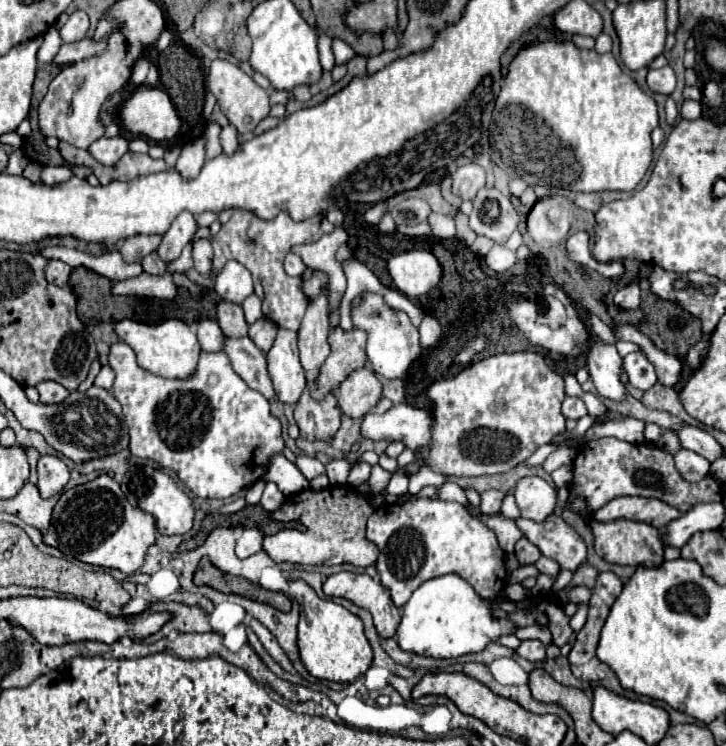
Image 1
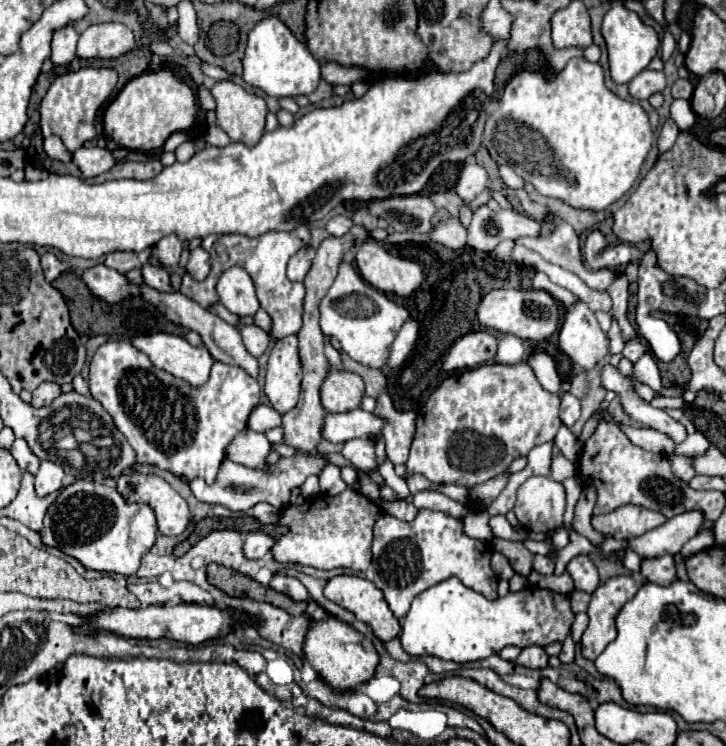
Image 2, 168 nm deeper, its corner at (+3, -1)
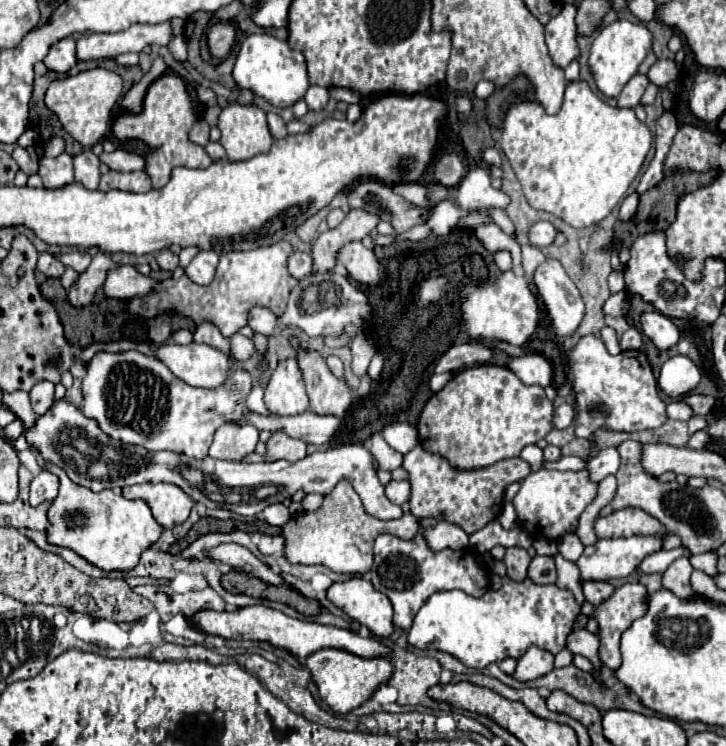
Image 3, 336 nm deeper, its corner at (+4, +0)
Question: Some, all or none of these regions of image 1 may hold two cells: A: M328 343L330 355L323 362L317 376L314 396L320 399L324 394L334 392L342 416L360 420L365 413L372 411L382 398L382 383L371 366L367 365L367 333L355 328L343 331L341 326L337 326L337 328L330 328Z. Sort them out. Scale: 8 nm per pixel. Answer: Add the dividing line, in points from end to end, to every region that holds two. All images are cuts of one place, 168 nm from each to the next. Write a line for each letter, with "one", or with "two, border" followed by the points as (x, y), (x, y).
A: two, border (366, 365), (353, 370), (338, 385), (335, 392)

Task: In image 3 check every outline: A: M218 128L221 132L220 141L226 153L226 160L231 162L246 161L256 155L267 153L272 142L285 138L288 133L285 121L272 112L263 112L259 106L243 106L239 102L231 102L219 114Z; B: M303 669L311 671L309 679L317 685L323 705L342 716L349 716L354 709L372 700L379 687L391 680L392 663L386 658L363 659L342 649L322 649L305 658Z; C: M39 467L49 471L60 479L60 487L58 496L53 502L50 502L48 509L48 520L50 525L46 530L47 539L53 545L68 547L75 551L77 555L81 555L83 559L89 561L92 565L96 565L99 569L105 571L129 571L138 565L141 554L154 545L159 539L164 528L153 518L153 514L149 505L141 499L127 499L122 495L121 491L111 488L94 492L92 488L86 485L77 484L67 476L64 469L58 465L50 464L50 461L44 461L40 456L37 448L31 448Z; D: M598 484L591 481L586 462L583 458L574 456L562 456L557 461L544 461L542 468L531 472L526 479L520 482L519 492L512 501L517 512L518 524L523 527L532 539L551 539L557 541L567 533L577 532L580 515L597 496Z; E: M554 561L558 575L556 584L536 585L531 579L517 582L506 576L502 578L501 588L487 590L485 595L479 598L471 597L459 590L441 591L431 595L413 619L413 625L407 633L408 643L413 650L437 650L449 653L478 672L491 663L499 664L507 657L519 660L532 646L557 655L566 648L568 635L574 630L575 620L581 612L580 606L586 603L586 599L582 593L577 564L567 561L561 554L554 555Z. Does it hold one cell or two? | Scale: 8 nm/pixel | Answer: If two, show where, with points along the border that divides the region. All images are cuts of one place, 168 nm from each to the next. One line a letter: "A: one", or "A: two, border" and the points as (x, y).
A: two, border (266, 112), (267, 126), (274, 139)
B: one
C: one
D: two, border (542, 468), (559, 470), (585, 468)
E: two, border (555, 584), (561, 588), (566, 588), (580, 605)

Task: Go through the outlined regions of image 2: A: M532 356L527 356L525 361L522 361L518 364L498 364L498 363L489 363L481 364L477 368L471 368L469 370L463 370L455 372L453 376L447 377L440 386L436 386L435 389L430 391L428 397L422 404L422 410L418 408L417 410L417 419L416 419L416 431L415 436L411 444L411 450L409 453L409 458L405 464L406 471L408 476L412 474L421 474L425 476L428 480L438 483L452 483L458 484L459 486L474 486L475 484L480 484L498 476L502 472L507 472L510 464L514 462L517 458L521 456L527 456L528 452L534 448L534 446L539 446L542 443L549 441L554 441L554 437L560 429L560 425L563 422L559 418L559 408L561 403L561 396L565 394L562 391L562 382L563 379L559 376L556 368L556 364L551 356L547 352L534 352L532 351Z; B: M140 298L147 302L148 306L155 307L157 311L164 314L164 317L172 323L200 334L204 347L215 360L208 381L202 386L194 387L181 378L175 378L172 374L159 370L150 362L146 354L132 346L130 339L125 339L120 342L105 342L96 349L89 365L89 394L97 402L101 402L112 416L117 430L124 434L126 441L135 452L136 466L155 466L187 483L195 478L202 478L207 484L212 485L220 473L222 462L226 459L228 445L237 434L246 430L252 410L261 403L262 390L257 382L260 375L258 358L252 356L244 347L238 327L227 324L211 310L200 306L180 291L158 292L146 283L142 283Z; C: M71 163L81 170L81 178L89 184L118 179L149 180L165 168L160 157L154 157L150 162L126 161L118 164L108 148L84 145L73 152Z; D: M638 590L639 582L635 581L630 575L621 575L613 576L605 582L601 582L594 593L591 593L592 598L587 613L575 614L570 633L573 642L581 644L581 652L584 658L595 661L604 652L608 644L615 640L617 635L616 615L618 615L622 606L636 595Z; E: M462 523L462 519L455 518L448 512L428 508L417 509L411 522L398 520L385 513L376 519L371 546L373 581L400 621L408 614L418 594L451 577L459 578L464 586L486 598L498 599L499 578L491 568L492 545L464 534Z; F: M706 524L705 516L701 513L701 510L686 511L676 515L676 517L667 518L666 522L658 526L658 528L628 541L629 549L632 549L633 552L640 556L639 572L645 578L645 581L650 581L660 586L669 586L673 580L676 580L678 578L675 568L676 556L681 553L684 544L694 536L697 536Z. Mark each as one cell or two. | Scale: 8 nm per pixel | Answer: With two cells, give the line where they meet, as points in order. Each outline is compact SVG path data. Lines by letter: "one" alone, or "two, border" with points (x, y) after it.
A: two, border (526, 360), (539, 383), (560, 397)
B: two, border (215, 361), (218, 360), (241, 367), (256, 379)
C: two, border (116, 162), (110, 169), (85, 179)
D: two, border (587, 613), (588, 623), (580, 642)
E: one
F: two, border (675, 556), (665, 553), (641, 559)

